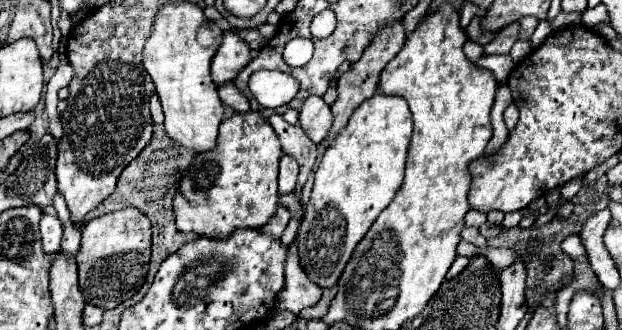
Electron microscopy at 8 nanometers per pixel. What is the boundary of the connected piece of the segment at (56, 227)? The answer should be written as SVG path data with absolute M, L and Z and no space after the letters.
M43 214L41 216L41 240L43 240L43 250L45 252L57 252L59 242L63 236L63 224L57 216Z

